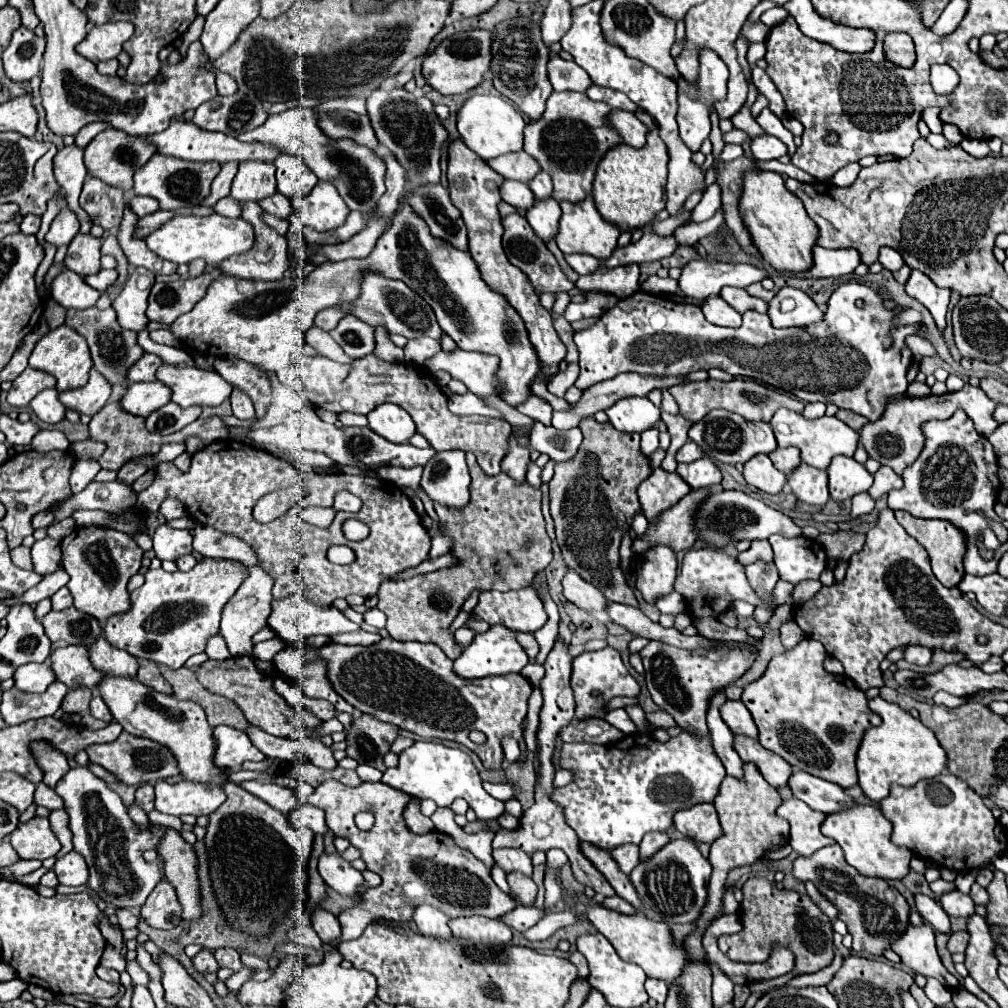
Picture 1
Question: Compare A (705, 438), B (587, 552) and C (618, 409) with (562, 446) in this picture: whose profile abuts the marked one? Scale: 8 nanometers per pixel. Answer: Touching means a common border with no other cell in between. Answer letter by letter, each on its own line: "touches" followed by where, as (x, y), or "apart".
A: apart
B: touches (577, 449)
C: apart

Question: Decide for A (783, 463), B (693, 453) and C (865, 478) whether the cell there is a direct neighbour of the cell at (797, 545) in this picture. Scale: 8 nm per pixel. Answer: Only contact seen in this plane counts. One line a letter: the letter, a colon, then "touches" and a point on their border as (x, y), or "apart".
A: apart
B: apart
C: apart

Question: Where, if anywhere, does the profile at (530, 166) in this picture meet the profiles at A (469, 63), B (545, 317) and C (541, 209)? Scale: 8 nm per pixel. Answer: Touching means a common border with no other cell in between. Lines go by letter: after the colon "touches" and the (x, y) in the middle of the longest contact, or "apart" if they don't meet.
A: apart
B: touches (495, 171)
C: apart

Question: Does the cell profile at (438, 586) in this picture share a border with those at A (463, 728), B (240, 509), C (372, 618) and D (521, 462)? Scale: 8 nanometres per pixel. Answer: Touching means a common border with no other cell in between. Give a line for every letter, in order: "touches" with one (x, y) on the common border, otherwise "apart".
A: touches (424, 642)
B: touches (380, 584)
C: touches (382, 613)
D: touches (511, 478)

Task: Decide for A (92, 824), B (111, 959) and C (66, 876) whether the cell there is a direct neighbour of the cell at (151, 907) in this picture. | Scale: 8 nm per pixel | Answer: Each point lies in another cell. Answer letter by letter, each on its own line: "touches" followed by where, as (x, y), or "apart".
A: touches (149, 893)
B: apart
C: apart

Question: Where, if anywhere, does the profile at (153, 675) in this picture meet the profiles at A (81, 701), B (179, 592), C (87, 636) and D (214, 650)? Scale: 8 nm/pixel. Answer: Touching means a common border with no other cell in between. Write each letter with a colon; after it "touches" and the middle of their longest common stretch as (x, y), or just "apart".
A: apart
B: touches (148, 659)
C: apart
D: apart

